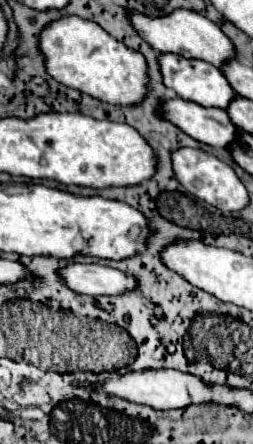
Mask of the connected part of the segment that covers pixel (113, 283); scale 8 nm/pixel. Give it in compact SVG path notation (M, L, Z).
M70 263L58 269L58 277L68 289L84 295L118 295L134 289L134 281L130 281L126 273L118 273L118 269L104 265Z

